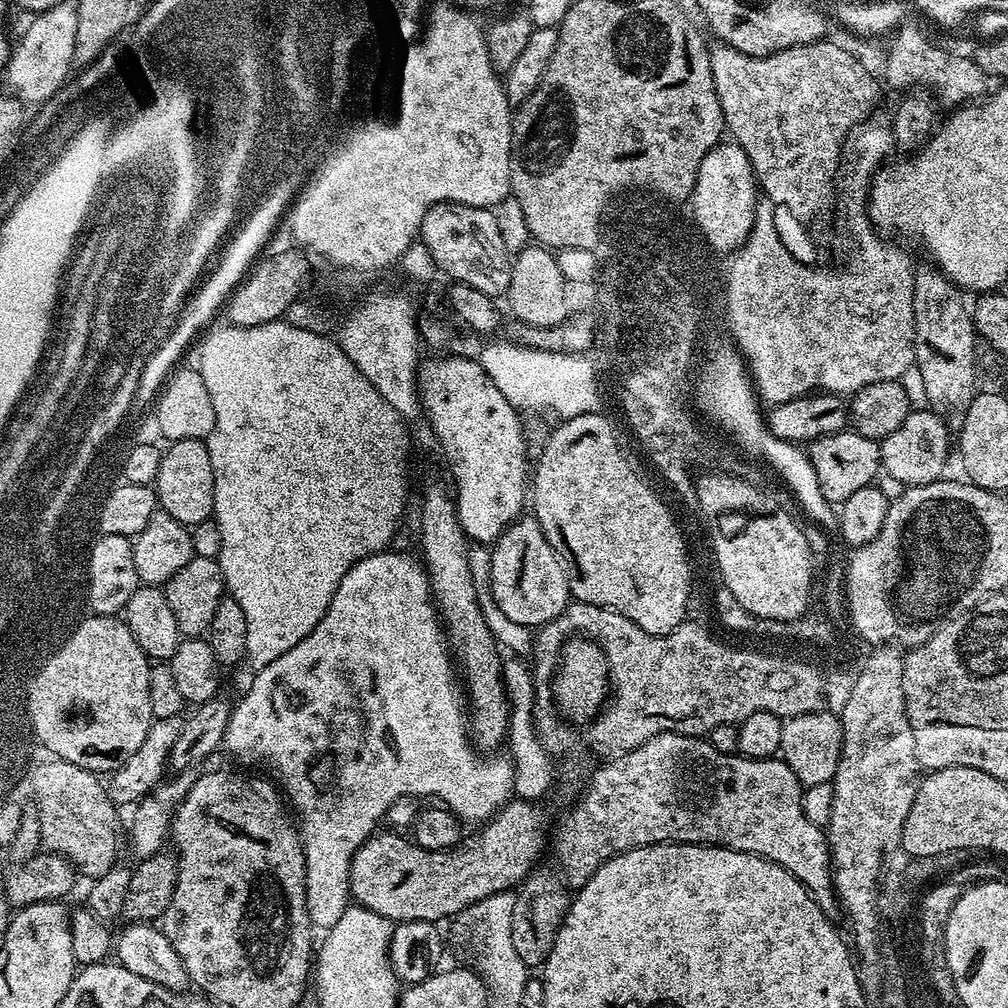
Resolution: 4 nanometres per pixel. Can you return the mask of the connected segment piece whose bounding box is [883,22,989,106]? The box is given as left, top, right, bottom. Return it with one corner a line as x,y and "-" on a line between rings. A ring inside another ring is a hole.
912,22
901,24
895,30
894,37
896,37
896,41
893,42
892,49
888,52
888,61
884,64
885,77
883,76
886,84
886,79
888,79
890,87
912,90
917,87
915,84
921,84
919,87
931,93
937,101
940,99
944,104
954,104
952,106
979,101
989,91
989,81
986,79
984,71
972,60
971,55
951,56
950,53
943,52
938,45
931,44
920,33
919,26

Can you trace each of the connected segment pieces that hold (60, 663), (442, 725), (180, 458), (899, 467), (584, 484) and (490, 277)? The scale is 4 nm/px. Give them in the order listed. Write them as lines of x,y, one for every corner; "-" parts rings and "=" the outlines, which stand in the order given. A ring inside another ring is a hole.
89,615
68,647
44,669
35,689
28,692
28,716
35,739
40,739
45,750
52,752
48,754
57,760
82,766
82,770
90,770
94,774
115,772
123,766
126,758
130,758
130,754
134,754
134,750
138,750
138,746
142,746
152,725
154,717
150,706
151,673
149,656
142,650
142,646
138,646
134,634
123,619
116,616
=
392,551
376,552
373,556
359,560
348,571
346,578
342,578
322,622
314,626
312,633
302,638
302,642
298,642
294,650
286,650
282,658
274,658
270,666
261,668
255,673
256,677
253,678
248,693
240,701
238,699
235,701
232,717
226,726
223,747
228,748
229,754
237,756
245,765
252,760
272,760
272,768
280,768
280,776
288,776
288,785
282,789
283,795
287,797
292,792
296,792
296,801
291,805
293,809
388,808
392,802
402,798
403,795
410,795
413,798
437,796
440,799
437,801
456,813
461,821
487,822
502,805
508,803
513,795
511,759
507,755
484,755
474,747
470,739
470,728
466,723
466,704
462,699
462,688
454,671
454,657
432,599
432,585
428,582
428,570
419,555
411,556
408,552
=
174,440
160,454
158,474
154,481
154,491
159,507
179,524
191,526
209,519
214,506
214,466
210,466
210,450
204,440
=
913,410
906,418
906,422
902,422
902,426
898,426
898,430
894,430
894,434
879,441
880,467
889,476
898,478
898,481
906,486
933,484
945,475
944,467
948,464
948,436
950,436
950,429
933,411
=
599,411
587,412
581,416
575,416
569,420
560,420
557,428
548,436
548,441
544,444
544,449
540,452
540,457
535,457
534,471
530,476
530,504
534,509
534,515
538,523
542,526
542,534
546,534
546,542
556,552
556,557
560,559
564,566
564,572
568,575
568,590
573,601
581,604
593,604
603,608
613,608
618,610
618,614
626,614
630,622
634,622
646,634
655,636
665,636
670,634
679,624
685,623
688,612
688,591
692,588
692,568
688,565
688,548
684,545
684,536
680,533
680,528
676,525
676,520
672,517
672,512
660,501
660,496
632,469
630,461
624,457
624,452
620,449
620,444
616,441
616,432
612,429
612,424
606,417
600,416
=
454,202
430,206
422,218
419,239
430,250
439,271
449,276
449,281
474,286
474,290
482,290
482,294
493,298
507,293
513,257
502,243
502,234
498,231
496,213
492,208

